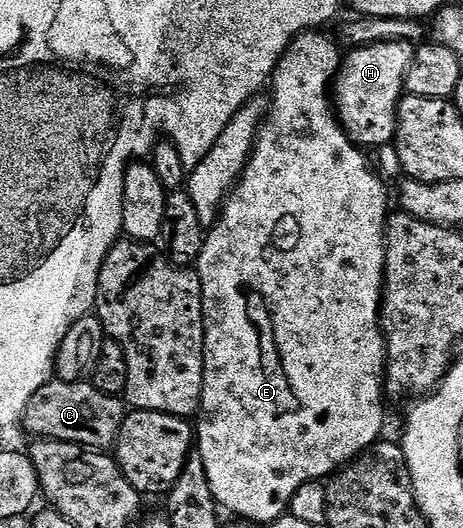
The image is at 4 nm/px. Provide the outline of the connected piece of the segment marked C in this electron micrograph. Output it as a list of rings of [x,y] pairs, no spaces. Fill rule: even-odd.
[[[54,378],[31,394],[31,402],[27,402],[25,407],[23,425],[33,438],[62,440],[80,448],[109,450],[117,443],[126,415],[126,405],[118,397],[105,396],[92,382],[72,384]]]

